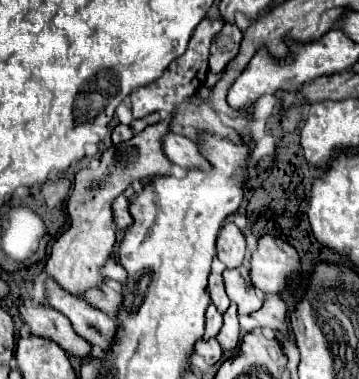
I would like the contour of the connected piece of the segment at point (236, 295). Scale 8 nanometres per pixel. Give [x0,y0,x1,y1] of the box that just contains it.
[224,266,262,316]

